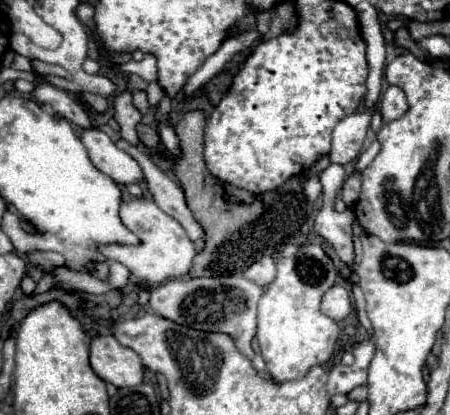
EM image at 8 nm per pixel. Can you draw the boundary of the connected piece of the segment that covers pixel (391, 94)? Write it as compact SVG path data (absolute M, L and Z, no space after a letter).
M388 86L382 94L382 108L380 108L384 122L400 118L406 110L408 110L406 94L398 86Z

